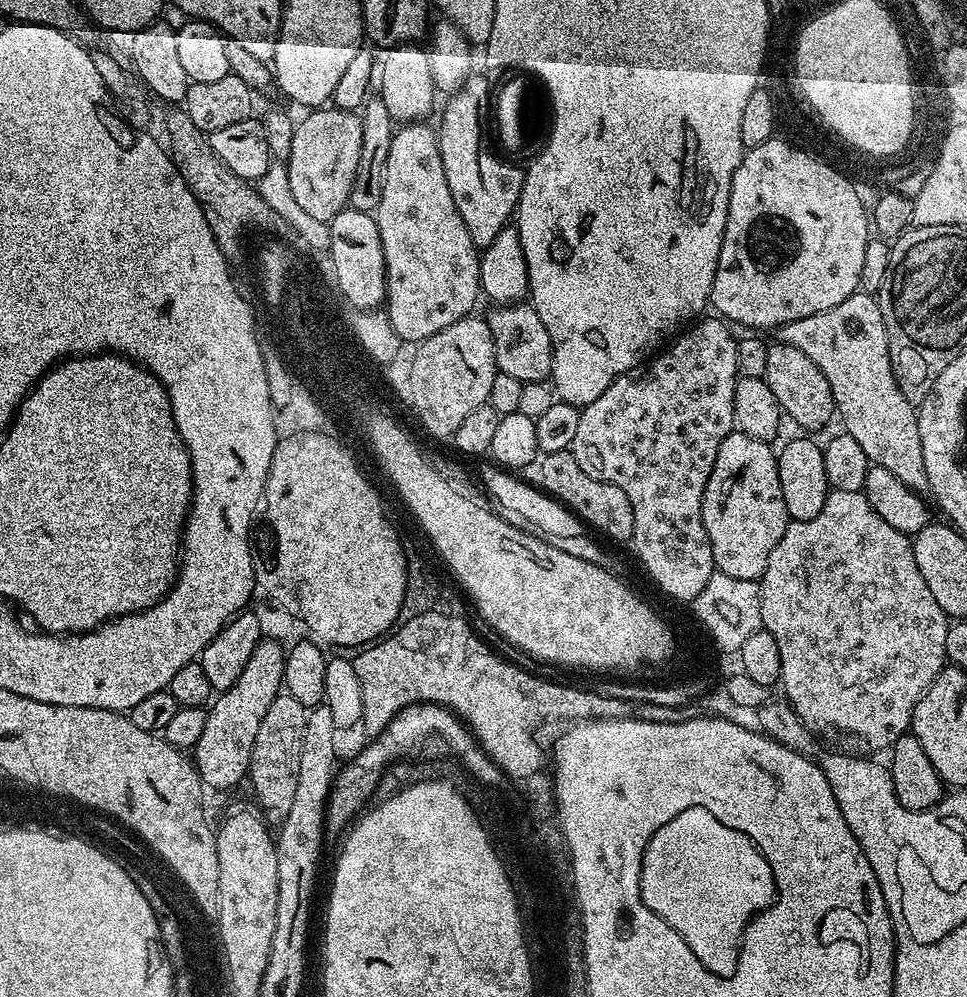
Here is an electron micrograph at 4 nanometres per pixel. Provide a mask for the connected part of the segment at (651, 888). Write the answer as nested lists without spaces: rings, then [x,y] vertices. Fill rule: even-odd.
[[[690,807],[682,813],[676,815],[667,824],[660,827],[655,834],[651,836],[650,842],[644,848],[643,862],[640,867],[640,896],[643,899],[645,906],[651,910],[652,913],[658,914],[663,921],[671,926],[676,933],[683,939],[691,952],[704,966],[708,972],[713,973],[718,977],[728,979],[737,970],[737,958],[740,956],[740,942],[744,937],[745,926],[753,919],[757,912],[762,912],[768,908],[775,900],[776,883],[773,880],[773,871],[770,870],[769,862],[764,855],[761,854],[760,848],[753,840],[746,835],[744,831],[734,830],[733,827],[726,826],[725,823],[718,821],[710,810],[705,807]]]

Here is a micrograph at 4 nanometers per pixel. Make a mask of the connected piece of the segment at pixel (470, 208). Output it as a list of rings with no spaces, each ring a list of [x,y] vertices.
[[[473,74],[447,100],[448,105],[438,127],[442,166],[446,170],[446,182],[454,198],[454,206],[458,206],[462,222],[466,222],[466,234],[470,234],[476,249],[483,250],[498,238],[503,228],[509,227],[515,217],[524,185],[524,172],[507,164],[496,153],[494,88],[492,92],[491,86],[479,74]]]

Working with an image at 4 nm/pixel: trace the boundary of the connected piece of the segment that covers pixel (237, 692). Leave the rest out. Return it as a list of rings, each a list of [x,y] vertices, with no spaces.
[[[268,638],[261,639],[242,675],[234,686],[213,701],[205,729],[192,750],[192,761],[207,789],[226,790],[247,777],[255,735],[262,724],[263,715],[270,710],[274,698],[281,695],[284,680],[285,649]]]

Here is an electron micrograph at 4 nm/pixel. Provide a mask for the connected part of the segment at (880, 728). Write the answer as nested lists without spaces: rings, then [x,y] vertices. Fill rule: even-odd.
[[[829,491],[826,502],[822,506],[822,514],[809,520],[792,520],[786,526],[786,534],[782,534],[782,542],[774,546],[770,554],[770,562],[766,562],[766,570],[760,585],[760,622],[763,631],[774,634],[774,642],[778,642],[780,655],[779,687],[784,687],[783,699],[791,704],[798,714],[800,723],[809,729],[837,728],[844,736],[853,736],[860,744],[868,748],[891,749],[899,736],[905,735],[912,727],[914,706],[922,698],[922,694],[936,680],[936,675],[946,667],[946,634],[950,617],[934,602],[934,594],[930,594],[930,586],[926,586],[926,578],[922,578],[922,570],[918,570],[918,562],[914,562],[912,540],[904,533],[889,526],[874,506],[864,496],[863,491]]]

